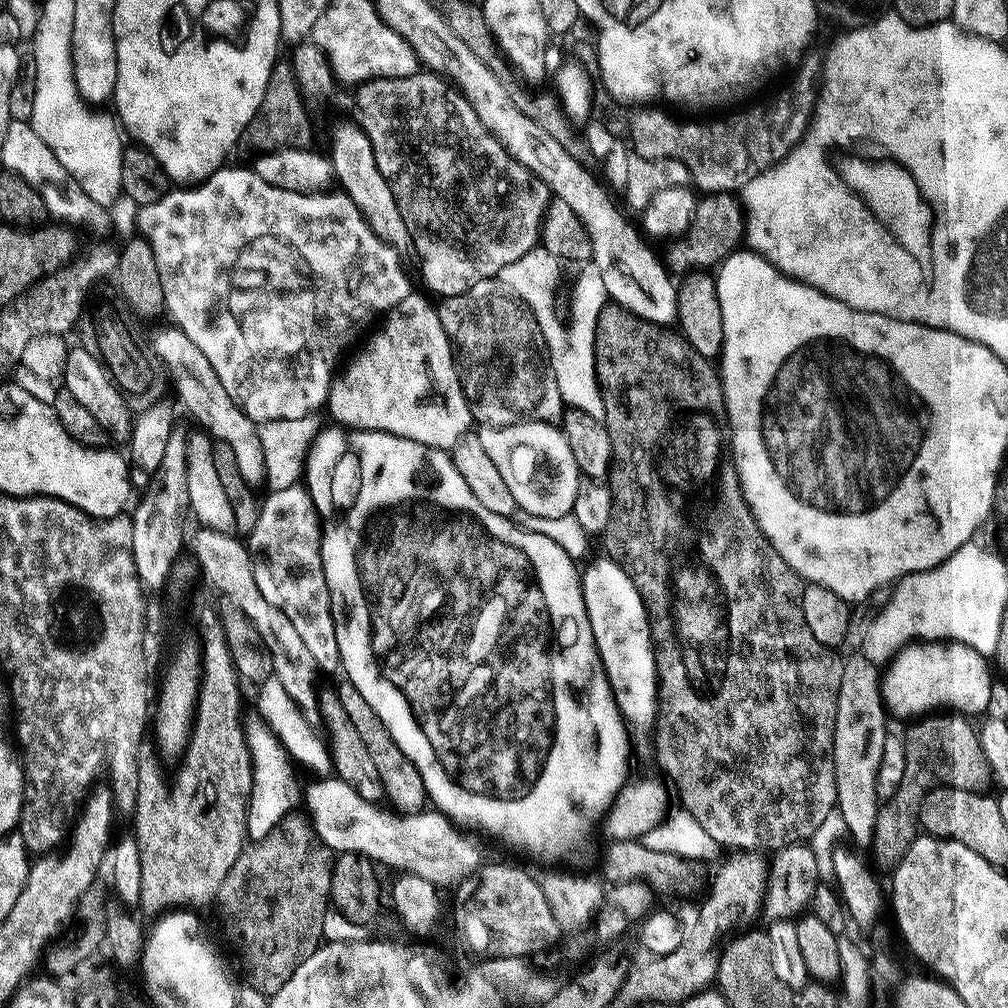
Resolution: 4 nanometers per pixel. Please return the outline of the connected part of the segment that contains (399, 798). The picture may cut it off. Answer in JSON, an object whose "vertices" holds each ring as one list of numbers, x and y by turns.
{"vertices":[[347,682,341,684,342,686,339,685,338,688,340,701,346,709,346,714,350,714,350,722,354,722,354,726,357,727,362,742,366,744,366,751,370,753,374,766,378,766,378,774,382,778,387,803,392,803,393,805,389,805,401,816,425,811,429,803,428,791,422,782,422,774,418,774,418,766,414,766,414,762,410,762,410,758,402,754,402,746,398,746,394,738,390,738,390,730,386,730,386,726,382,726,382,718,374,714,374,706,370,706,370,702,358,692,354,685]]}

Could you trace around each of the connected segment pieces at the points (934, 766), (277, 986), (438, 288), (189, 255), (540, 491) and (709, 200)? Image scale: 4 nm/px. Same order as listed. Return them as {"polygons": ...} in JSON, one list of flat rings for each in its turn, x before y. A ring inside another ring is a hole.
{"polygons":[[[936,714,911,725,913,728,904,740,906,774,902,774,902,786,898,786,898,790,894,790,890,799,879,805,873,826,870,851,878,867,895,869,906,854,906,850,914,843,922,828,920,807,924,805,924,800,932,789,941,786,969,787,968,748,973,748,974,763,985,763,977,729,972,729,964,720,967,719,960,714]],[[307,815,283,816,266,834,266,838,252,840,240,851,239,858,230,866,214,901,214,908,220,911,220,924,230,947,240,959,247,987,265,994,282,990,286,982,298,970,298,966,320,947,324,936,324,915,330,912,332,895,332,866,334,853,320,840,320,835]],[[417,70,412,76,389,76,387,78,373,78,364,82,368,90,376,90,376,96,380,98,380,104,376,108,376,120,366,120,359,124,370,138,370,146,374,150,374,156,378,156,378,170,382,178,390,186,394,194,394,202,398,202,398,210,408,227,411,247,416,248,416,256,420,259,420,274,428,283,429,288,437,292,440,298,460,296,477,285,483,279,499,277,504,265,518,259,524,252,537,247,540,238,540,225,544,218,544,210,548,207,550,193,539,178,532,175,526,166,519,164,513,156,478,122,478,114,474,114,474,106,470,106,468,99,460,93,460,89,453,86,443,75,427,70]],[[223,166,207,180,192,187,169,190,158,202,139,205,135,211,136,224,140,227,139,235,152,247,154,262,158,264,158,274,164,291,164,307,167,315,172,315,171,323,181,328,186,338,190,338,190,342,194,342,194,346,198,346,198,350,206,354,206,362,214,366,214,374,218,376,218,382,222,384,226,394,230,394,233,402,251,420,257,422,302,418,313,415,318,410,315,408,323,409,328,392,308,392,312,390,312,384,318,384,318,372,324,372,326,378,334,378,334,373,341,363,340,355,352,343,355,345,361,339,360,328,366,327,374,316,383,317,389,308,393,308,410,294,408,278,400,266,401,257,396,249,376,237,374,230,370,230,370,226,362,218,358,206,354,206,352,199,340,190,331,194,291,192,262,182,262,178,258,178,258,174,251,167]],[[523,421,500,427,484,426,479,429,478,435,486,454,490,454,494,466,498,466,506,486,510,486,510,494,514,494,517,508,536,514,539,518,558,519,567,517,577,507,576,495,580,492,582,473,578,462,574,462,574,454,563,431,557,425,544,424,542,421]],[[714,192,704,194,697,199,696,209,692,215,692,221,687,232,683,236,673,239,668,248,668,260,666,267,669,273,687,273,690,269,708,270,713,266,719,265,725,256,731,255,732,242,738,236,744,224,744,216,739,201,733,199,734,196,726,192]]]}

